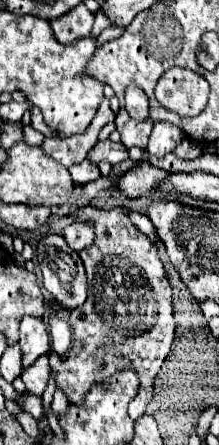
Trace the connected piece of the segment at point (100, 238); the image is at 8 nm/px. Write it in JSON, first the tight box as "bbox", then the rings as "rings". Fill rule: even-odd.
{"bbox":[52,206,176,420],"rings":[[[128,206],[100,210],[96,240],[92,246],[80,250],[88,276],[88,298],[70,314],[74,342],[62,364],[52,364],[52,374],[68,400],[80,406],[94,382],[134,368],[142,382],[142,388],[138,388],[136,398],[130,402],[130,416],[136,420],[144,414],[152,398],[154,378],[170,352],[176,324],[172,318],[172,292],[158,250],[132,224],[128,214]]]}

